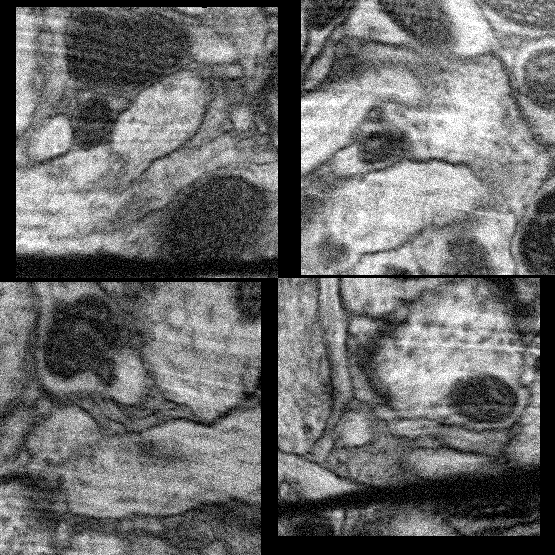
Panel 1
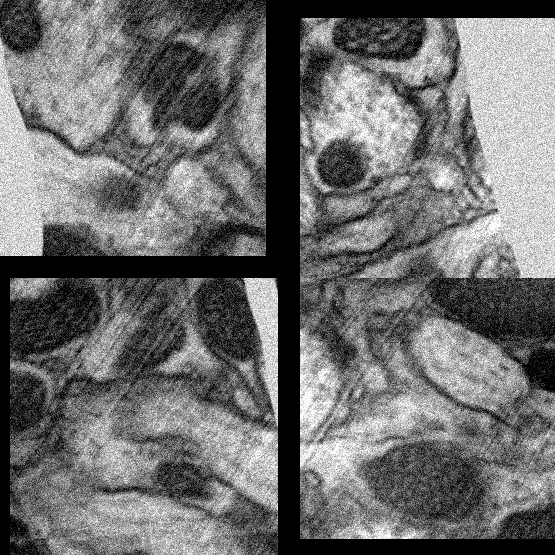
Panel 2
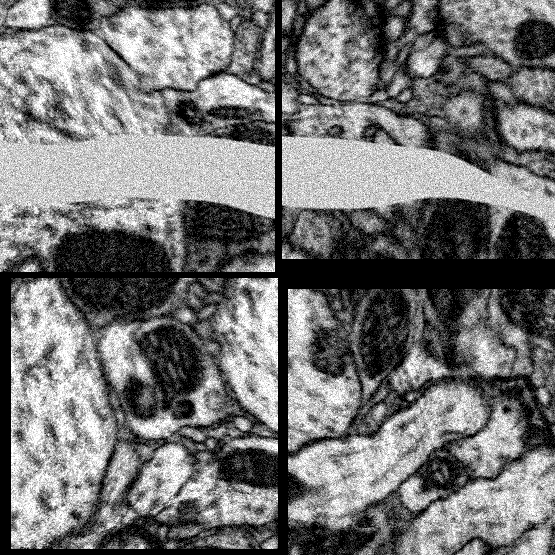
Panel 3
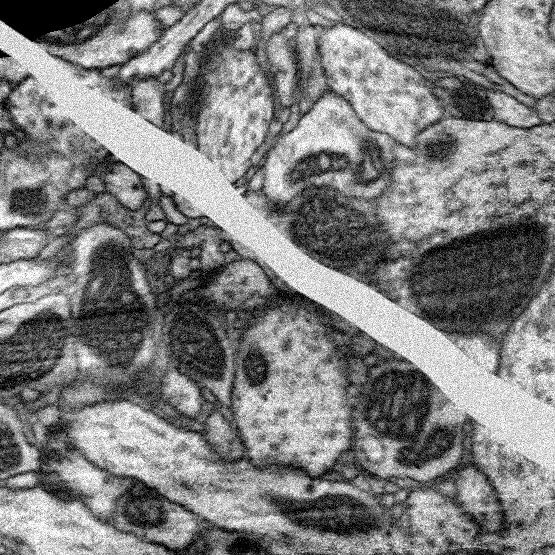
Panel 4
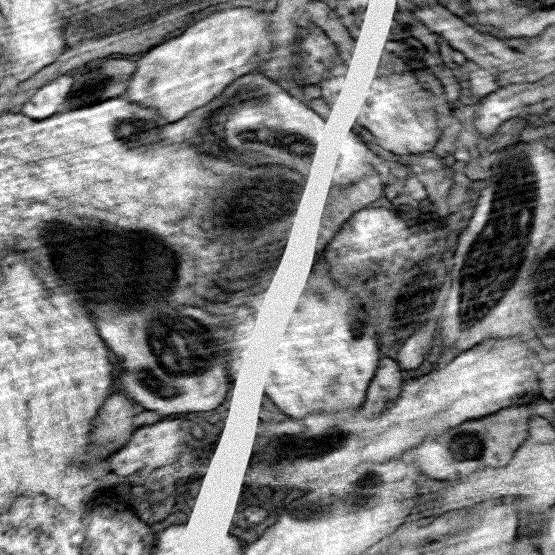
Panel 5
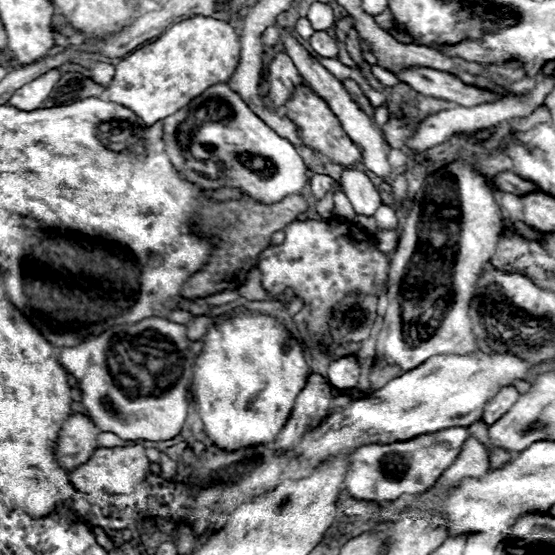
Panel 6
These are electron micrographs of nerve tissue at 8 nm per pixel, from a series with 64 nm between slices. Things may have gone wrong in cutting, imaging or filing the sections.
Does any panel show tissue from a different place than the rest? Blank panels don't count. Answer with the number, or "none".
none

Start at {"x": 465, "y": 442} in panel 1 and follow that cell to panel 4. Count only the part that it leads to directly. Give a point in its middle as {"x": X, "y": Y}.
{"x": 26, "y": 243}

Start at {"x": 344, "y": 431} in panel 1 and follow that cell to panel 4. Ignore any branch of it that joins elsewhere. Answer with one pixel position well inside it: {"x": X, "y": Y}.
{"x": 127, "y": 185}

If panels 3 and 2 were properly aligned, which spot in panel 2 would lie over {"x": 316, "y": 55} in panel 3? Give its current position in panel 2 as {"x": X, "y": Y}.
{"x": 315, "y": 380}

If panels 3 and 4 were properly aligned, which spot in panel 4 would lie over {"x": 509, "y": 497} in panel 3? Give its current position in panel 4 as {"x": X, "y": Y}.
{"x": 80, "y": 542}

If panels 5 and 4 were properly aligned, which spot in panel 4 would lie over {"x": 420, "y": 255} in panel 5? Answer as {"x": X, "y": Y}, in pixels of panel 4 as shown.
{"x": 196, "y": 306}

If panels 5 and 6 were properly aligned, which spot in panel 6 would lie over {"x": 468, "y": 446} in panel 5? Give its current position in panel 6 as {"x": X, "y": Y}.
{"x": 392, "y": 466}

